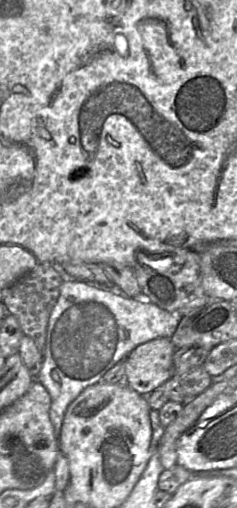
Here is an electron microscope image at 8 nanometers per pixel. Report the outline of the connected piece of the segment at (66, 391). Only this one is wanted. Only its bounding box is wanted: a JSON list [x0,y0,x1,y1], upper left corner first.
[37,277,181,438]

